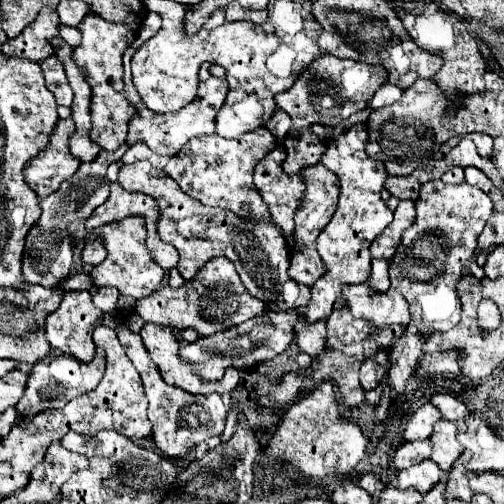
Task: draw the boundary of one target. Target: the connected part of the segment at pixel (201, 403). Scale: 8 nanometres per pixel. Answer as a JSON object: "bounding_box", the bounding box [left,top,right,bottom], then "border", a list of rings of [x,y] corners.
{"bounding_box":[117,325,227,459],"border":[[[119,325],[117,337],[119,343],[123,345],[127,357],[131,359],[131,363],[135,365],[135,369],[139,371],[141,379],[143,379],[143,387],[145,387],[145,395],[149,399],[149,419],[153,423],[153,439],[155,445],[169,457],[169,459],[181,459],[185,457],[185,453],[193,451],[199,443],[207,441],[211,435],[215,435],[217,431],[221,433],[225,427],[225,417],[227,417],[227,405],[223,403],[221,395],[189,395],[183,389],[175,389],[171,385],[167,385],[163,381],[163,377],[159,377],[159,371],[155,369],[155,363],[151,361],[141,337],[135,337],[135,333],[127,333],[127,329],[123,329],[123,325]]]}

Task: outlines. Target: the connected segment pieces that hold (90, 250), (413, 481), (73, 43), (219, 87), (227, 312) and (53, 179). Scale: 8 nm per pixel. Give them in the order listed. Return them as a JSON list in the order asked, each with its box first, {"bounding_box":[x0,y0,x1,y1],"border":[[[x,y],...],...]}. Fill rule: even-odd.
[{"bounding_box":[81,241,105,265],"border":[[[87,241],[83,251],[81,251],[81,261],[83,263],[91,263],[91,265],[99,265],[99,261],[103,261],[105,253],[101,247],[101,241]]]},{"bounding_box":[397,459,441,493],"border":[[[426,459],[419,465],[411,466],[403,469],[397,475],[398,488],[407,489],[413,487],[419,489],[421,493],[427,493],[429,489],[433,489],[441,479],[441,469],[435,461]]]},{"bounding_box":[59,25,81,48],"border":[[[59,25],[59,32],[62,39],[71,47],[75,48],[81,42],[81,33],[77,27]]]},{"bounding_box":[125,77,229,155],"border":[[[215,77],[215,81],[207,80],[201,81],[198,86],[197,94],[193,103],[175,111],[175,113],[155,113],[151,111],[143,99],[139,97],[139,93],[133,89],[133,79],[125,81],[125,93],[127,97],[131,97],[131,103],[137,107],[137,115],[135,121],[131,121],[129,125],[129,133],[127,133],[127,145],[135,145],[135,143],[145,143],[153,153],[157,155],[175,155],[191,137],[197,135],[211,135],[215,133],[215,115],[217,109],[224,104],[227,94],[229,92],[229,84],[225,79]],[[203,89],[203,93],[201,93]]]},{"bounding_box":[137,257,265,335],"border":[[[223,257],[209,261],[203,267],[203,273],[195,277],[195,281],[183,283],[179,289],[171,289],[169,285],[157,289],[155,293],[137,301],[137,313],[147,323],[157,323],[161,327],[171,327],[173,331],[181,329],[195,329],[201,335],[213,335],[221,329],[229,329],[231,325],[239,325],[251,317],[259,317],[265,313],[263,301],[251,297],[231,261],[223,261]]]},{"bounding_box":[25,119,79,197],"border":[[[59,119],[59,125],[51,135],[51,145],[39,157],[35,157],[35,161],[29,161],[25,169],[25,181],[39,197],[55,193],[59,185],[79,167],[79,161],[69,151],[69,137],[73,133],[73,119]]]}]

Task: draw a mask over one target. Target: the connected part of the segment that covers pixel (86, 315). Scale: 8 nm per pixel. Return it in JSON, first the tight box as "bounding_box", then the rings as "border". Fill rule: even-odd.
{"bounding_box":[45,291,103,363],"border":[[[65,291],[59,307],[55,311],[51,311],[45,319],[45,337],[53,349],[59,349],[59,353],[71,355],[71,357],[87,363],[95,355],[95,345],[93,345],[91,333],[87,333],[87,329],[91,325],[95,325],[95,321],[99,321],[99,317],[103,317],[103,311],[93,305],[89,291]]]}

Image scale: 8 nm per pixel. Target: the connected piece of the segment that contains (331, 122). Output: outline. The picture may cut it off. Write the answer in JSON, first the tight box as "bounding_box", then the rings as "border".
{"bounding_box":[275,55,387,131],"border":[[[321,55],[311,71],[303,73],[299,81],[287,91],[275,97],[279,109],[291,117],[291,131],[307,129],[313,123],[335,127],[345,121],[349,115],[363,111],[371,105],[375,91],[387,81],[387,71],[379,65],[367,65],[351,59],[337,59],[333,55]]]}

